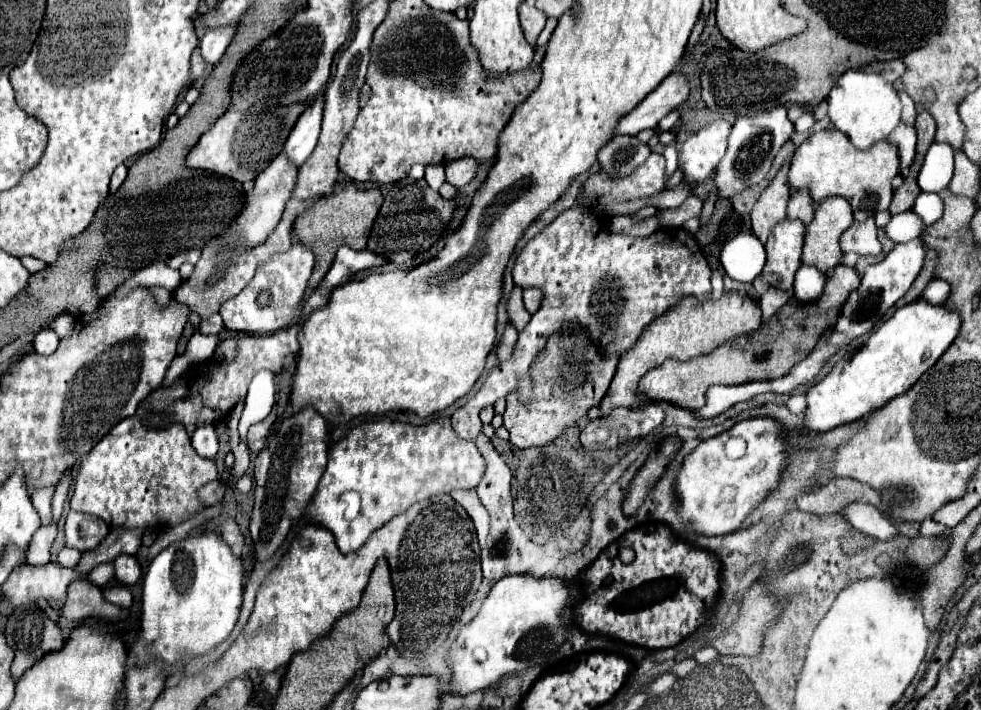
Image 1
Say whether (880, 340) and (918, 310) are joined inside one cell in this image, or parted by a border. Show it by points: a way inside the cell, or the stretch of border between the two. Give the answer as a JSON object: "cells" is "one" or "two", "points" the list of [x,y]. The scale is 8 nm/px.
{"cells":"one","points":[[923,325]]}

